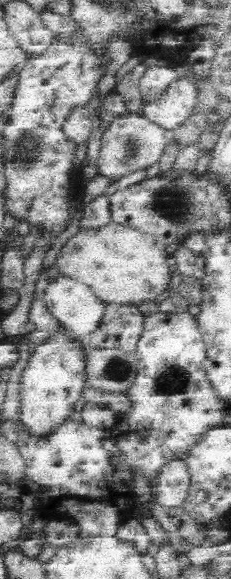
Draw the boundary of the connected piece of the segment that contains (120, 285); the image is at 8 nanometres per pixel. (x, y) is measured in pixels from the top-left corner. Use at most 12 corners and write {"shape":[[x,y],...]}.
{"shape":[[112,221],[78,232],[53,270],[104,303],[152,308],[166,245]]}

